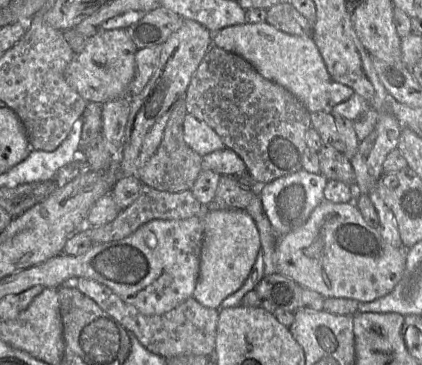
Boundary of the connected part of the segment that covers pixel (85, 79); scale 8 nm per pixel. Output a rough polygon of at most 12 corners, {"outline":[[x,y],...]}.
{"outline":[[126,29],[86,39],[65,70],[87,102],[128,98],[137,47]]}

